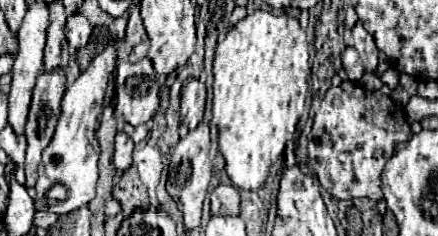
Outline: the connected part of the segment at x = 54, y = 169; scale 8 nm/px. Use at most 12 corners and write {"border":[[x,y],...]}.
{"border":[[120,41],[62,99],[42,153],[36,211],[86,207],[98,181],[94,127]]}

